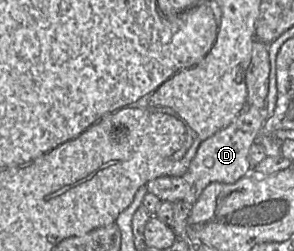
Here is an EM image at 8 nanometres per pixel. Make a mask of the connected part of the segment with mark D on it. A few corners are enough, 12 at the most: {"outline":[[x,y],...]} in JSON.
{"outline":[[246,106],[201,142],[184,175],[146,184],[161,201],[194,204],[210,183],[251,172],[268,117]]}

